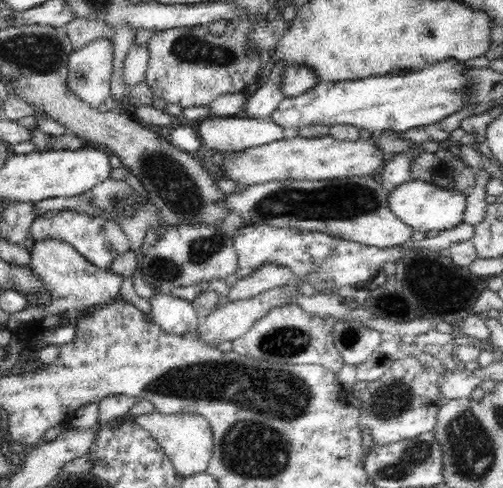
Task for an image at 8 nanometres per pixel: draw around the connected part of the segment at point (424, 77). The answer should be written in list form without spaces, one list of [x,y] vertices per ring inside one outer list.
[[[447,58],[443,61],[439,61],[439,63],[431,63],[427,64],[427,67],[423,67],[423,69],[419,69],[413,73],[407,73],[405,75],[382,75],[382,76],[373,76],[366,77],[363,79],[353,80],[353,81],[336,81],[336,82],[317,82],[317,85],[314,85],[314,88],[309,92],[303,95],[299,95],[299,97],[287,97],[279,103],[279,106],[275,109],[275,112],[270,116],[270,120],[273,121],[276,125],[279,125],[283,130],[288,131],[290,133],[295,132],[297,129],[309,126],[309,125],[325,125],[325,126],[337,126],[337,125],[353,125],[359,128],[365,135],[372,135],[375,133],[381,132],[405,132],[406,130],[412,128],[419,128],[422,126],[427,126],[429,123],[433,124],[437,121],[445,119],[445,117],[449,117],[453,115],[453,113],[461,111],[469,105],[469,95],[465,95],[465,91],[467,91],[467,79],[465,79],[465,75],[463,75],[463,71],[465,71],[465,64],[461,65],[459,61],[456,59]]]

